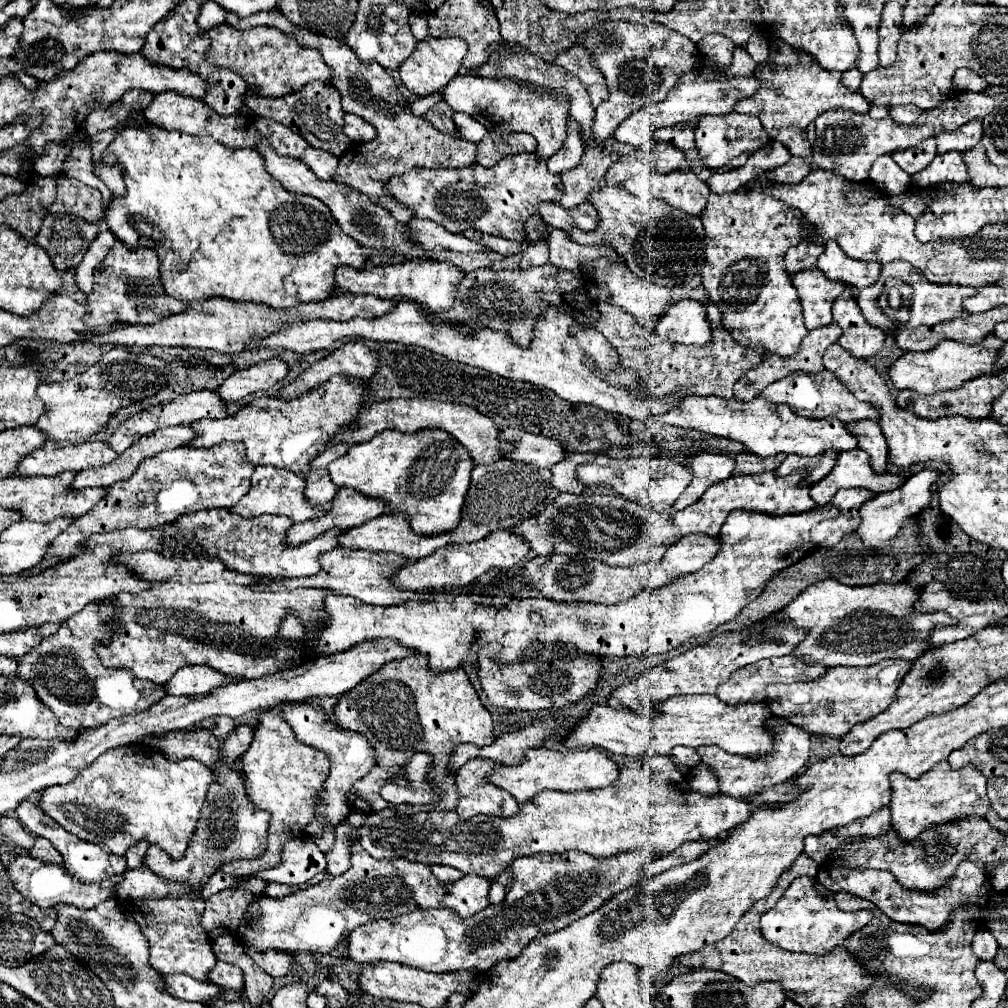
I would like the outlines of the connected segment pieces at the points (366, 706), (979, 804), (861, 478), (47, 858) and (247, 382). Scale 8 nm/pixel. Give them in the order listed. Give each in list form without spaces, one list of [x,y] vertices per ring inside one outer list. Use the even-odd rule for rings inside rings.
[[[408,656],[404,660],[388,662],[384,664],[376,674],[368,676],[362,680],[358,686],[354,686],[350,692],[346,692],[340,702],[334,708],[334,718],[340,728],[344,730],[356,730],[362,736],[368,738],[370,746],[374,748],[376,754],[376,764],[372,766],[370,774],[360,778],[354,786],[352,792],[348,794],[348,804],[352,810],[360,812],[374,812],[374,810],[383,810],[388,808],[388,803],[381,797],[380,790],[384,780],[390,778],[390,768],[400,766],[406,760],[412,758],[416,752],[428,752],[432,754],[432,768],[434,774],[430,774],[430,782],[434,782],[440,788],[442,800],[428,804],[430,810],[454,810],[458,806],[458,790],[454,784],[454,778],[446,774],[446,764],[452,748],[460,742],[470,742],[476,746],[488,746],[494,742],[494,726],[492,726],[492,716],[488,710],[482,706],[472,682],[468,680],[466,672],[462,668],[448,670],[448,672],[428,672],[428,662],[424,656]]]
[[[942,760],[920,778],[908,778],[900,772],[894,772],[890,776],[890,790],[892,826],[906,842],[918,838],[926,828],[932,828],[936,824],[970,814],[984,816],[990,810],[990,800],[986,796],[986,778],[972,764],[964,764],[964,768],[954,770],[946,760]]]
[[[860,448],[840,452],[840,458],[834,466],[834,470],[824,476],[820,482],[816,482],[810,488],[810,496],[816,504],[824,506],[832,502],[832,496],[842,488],[868,488],[872,492],[890,492],[900,488],[904,484],[904,478],[892,474],[892,472],[872,472],[872,466],[868,464],[868,454]]]
[[[36,838],[36,844],[30,850],[30,856],[38,858],[42,862],[50,862],[50,864],[62,864],[60,852],[56,852],[56,848],[52,848],[52,844],[44,838]]]
[[[272,358],[268,362],[260,362],[252,368],[238,370],[232,374],[220,388],[218,394],[226,402],[238,402],[250,394],[256,394],[260,390],[268,390],[274,384],[282,382],[288,374],[288,364],[280,358]]]

